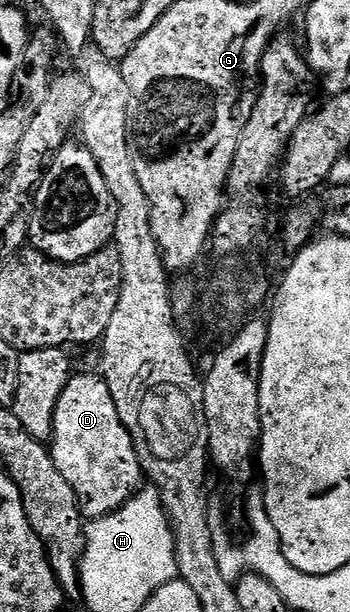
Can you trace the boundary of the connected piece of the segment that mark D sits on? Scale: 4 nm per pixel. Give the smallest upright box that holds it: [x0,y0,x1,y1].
[51,374,143,521]

